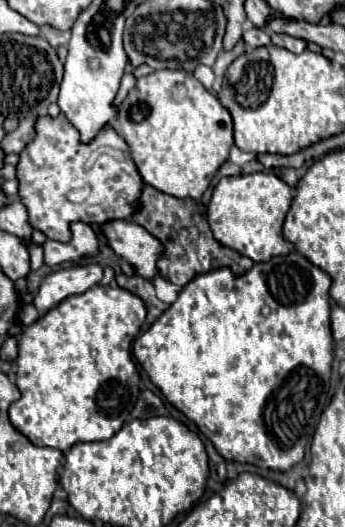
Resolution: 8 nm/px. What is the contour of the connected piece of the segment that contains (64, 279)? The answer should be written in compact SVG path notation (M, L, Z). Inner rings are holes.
M96 263L54 271L42 281L32 303L38 309L38 313L44 315L68 295L78 295L88 291L92 285L98 285L100 279L102 279L102 271L100 271L100 265Z

